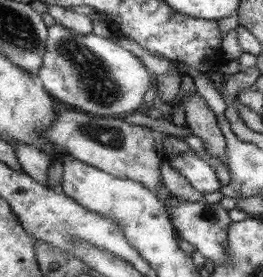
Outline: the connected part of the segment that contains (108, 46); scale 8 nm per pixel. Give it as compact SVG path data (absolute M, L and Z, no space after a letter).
M53 20L49 25L44 65L36 79L55 101L105 118L123 118L123 113L135 111L143 105L143 97L151 85L151 75L144 61L111 37L105 38L93 32L79 34Z

